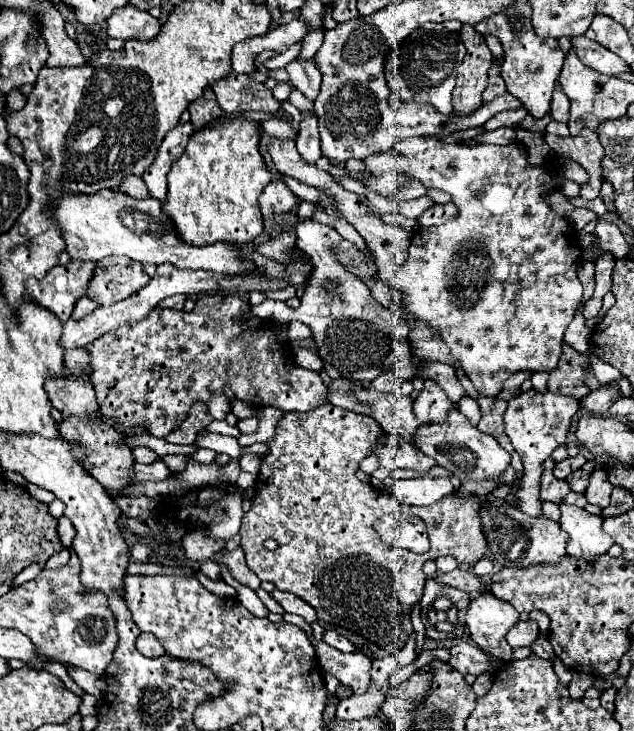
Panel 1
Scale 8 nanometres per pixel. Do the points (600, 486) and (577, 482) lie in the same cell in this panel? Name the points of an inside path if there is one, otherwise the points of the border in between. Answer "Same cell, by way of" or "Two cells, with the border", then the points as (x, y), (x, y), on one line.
Two cells, with the border (585, 493), (585, 490), (587, 490), (590, 484), (589, 478), (591, 472), (595, 469), (596, 465)

